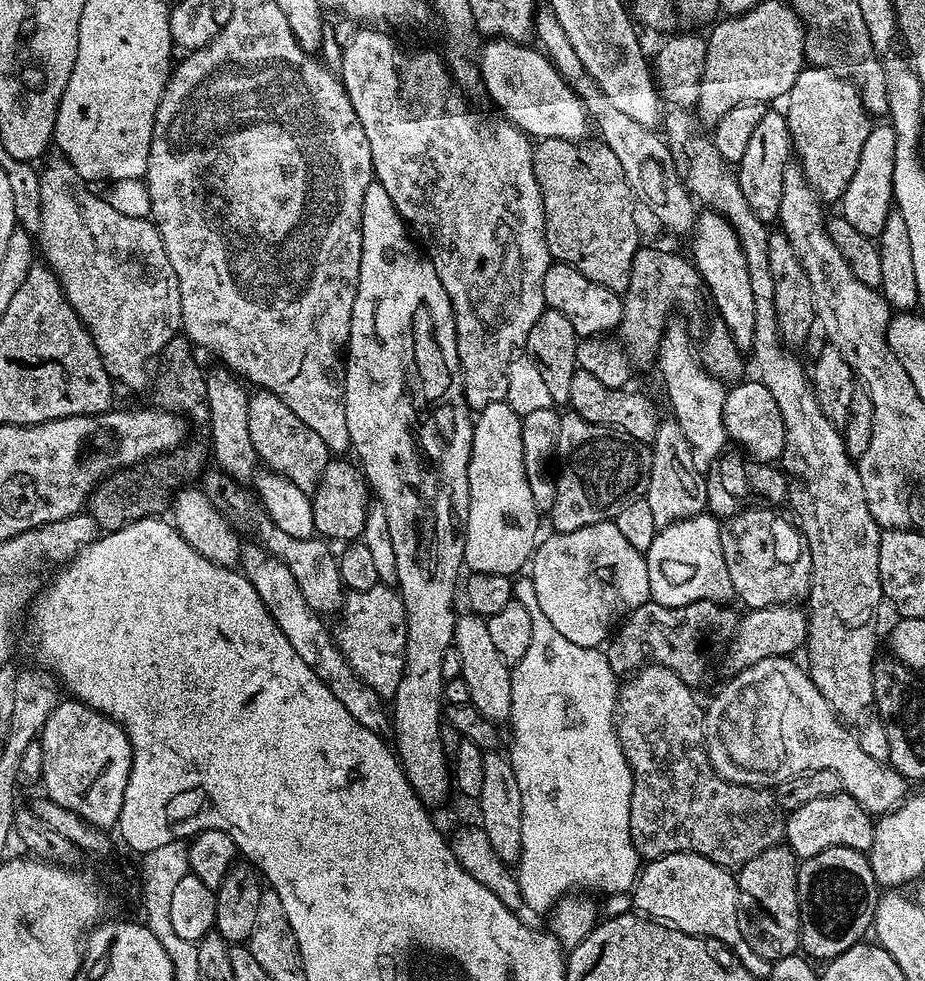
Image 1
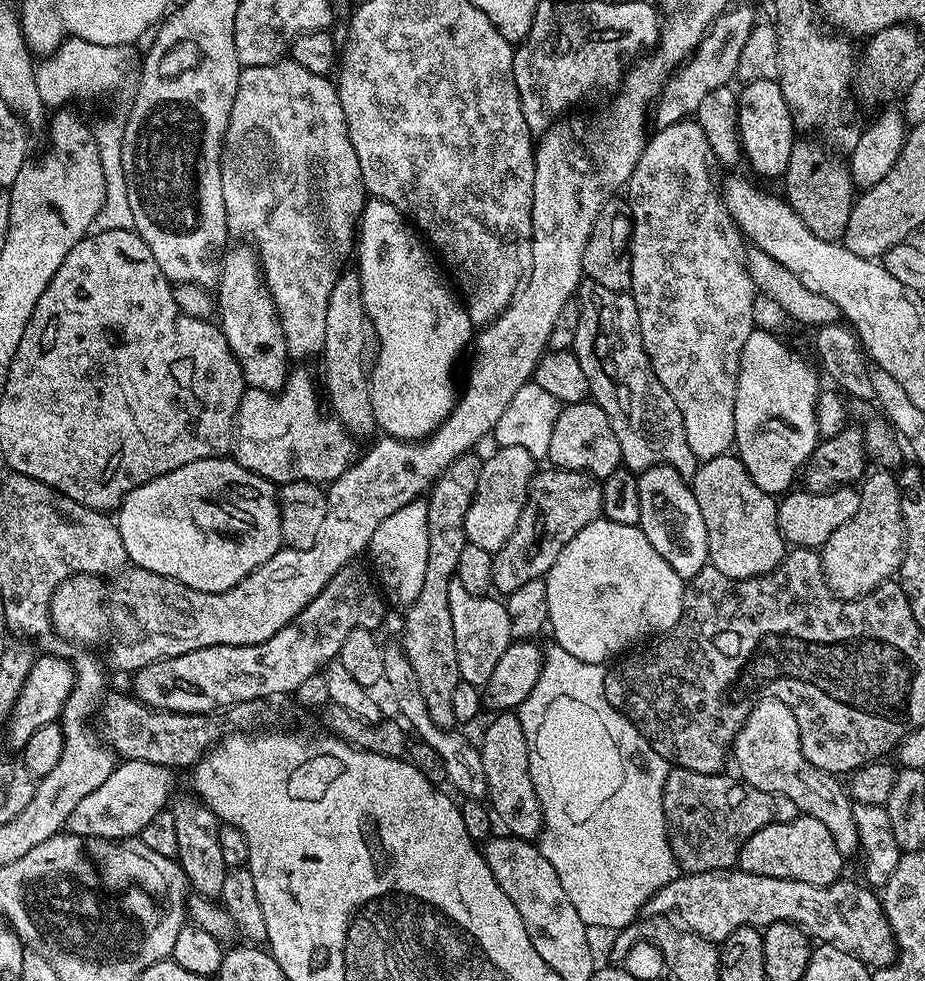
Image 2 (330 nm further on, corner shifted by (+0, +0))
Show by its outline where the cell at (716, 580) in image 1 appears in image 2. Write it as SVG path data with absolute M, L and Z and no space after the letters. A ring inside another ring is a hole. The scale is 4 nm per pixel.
M654 466L639 473L638 498L642 506L639 528L646 534L650 546L670 562L670 570L685 582L694 578L698 570L709 567L706 522L702 522L702 510L694 502L689 481L670 466Z

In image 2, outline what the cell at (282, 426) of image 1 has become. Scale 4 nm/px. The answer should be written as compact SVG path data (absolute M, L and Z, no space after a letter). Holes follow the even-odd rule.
M247 242L237 243L224 253L218 285L218 327L224 331L230 350L242 366L245 385L249 388L278 393L288 380L290 357L284 331L274 306L274 298L264 284L260 257Z

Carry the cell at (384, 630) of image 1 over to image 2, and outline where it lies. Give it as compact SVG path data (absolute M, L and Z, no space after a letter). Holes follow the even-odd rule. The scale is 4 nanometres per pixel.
M465 454L452 461L452 465L441 474L436 483L431 485L427 493L429 508L429 557L426 561L425 581L422 590L419 591L412 605L403 613L404 616L404 644L403 655L413 667L414 675L418 682L418 688L422 692L423 701L426 702L427 713L435 725L446 729L457 727L454 718L454 686L458 686L461 680L458 670L458 650L454 646L454 626L450 614L450 594L448 586L456 574L458 566L458 554L462 554L465 546L464 523L466 522L466 510L472 501L472 494L478 486L480 477L481 457L476 454Z

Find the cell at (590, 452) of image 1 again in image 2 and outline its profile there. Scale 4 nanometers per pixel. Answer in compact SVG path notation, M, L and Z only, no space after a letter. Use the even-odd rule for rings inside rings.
M551 466L537 471L528 488L528 500L518 518L514 534L496 551L492 558L492 588L507 594L526 586L526 582L547 577L558 554L590 522L601 519L601 481L586 472L572 472L569 468Z

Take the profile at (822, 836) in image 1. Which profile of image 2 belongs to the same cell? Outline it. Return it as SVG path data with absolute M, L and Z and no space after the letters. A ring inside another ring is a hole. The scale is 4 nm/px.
M797 814L790 822L771 824L754 838L746 842L740 851L738 867L742 872L769 876L770 878L786 878L798 882L810 882L818 890L827 889L841 879L840 872L846 864L846 857L834 846L834 838L830 838L830 830L818 822L818 818L810 818Z

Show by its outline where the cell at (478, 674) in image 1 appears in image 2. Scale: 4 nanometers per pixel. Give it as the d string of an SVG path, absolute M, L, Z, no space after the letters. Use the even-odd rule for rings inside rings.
M515 711L499 713L493 720L484 732L484 741L478 744L488 787L486 800L507 835L532 842L544 827L544 811L532 789L526 734L522 734L522 722Z

